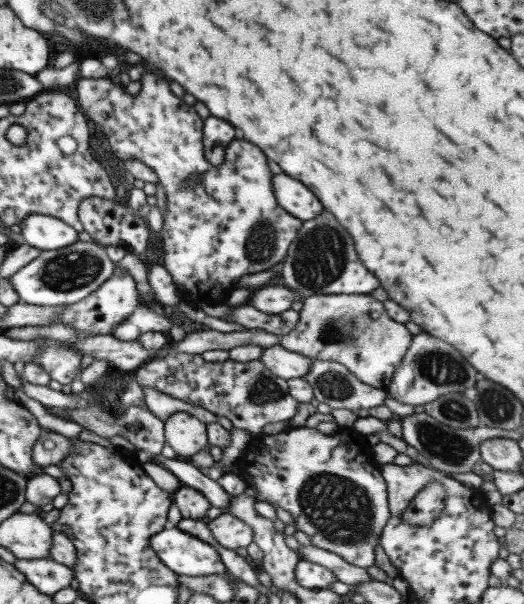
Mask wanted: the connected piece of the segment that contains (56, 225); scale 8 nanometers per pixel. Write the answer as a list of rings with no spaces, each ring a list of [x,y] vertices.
[[[41,214],[25,216],[20,227],[25,242],[43,251],[71,247],[78,240],[78,231],[53,216]]]

